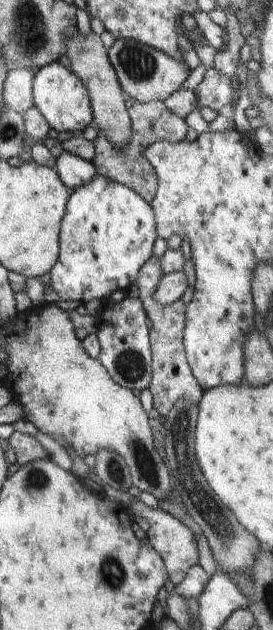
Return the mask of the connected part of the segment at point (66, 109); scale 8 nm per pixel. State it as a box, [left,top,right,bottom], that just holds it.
[33,63,93,132]

